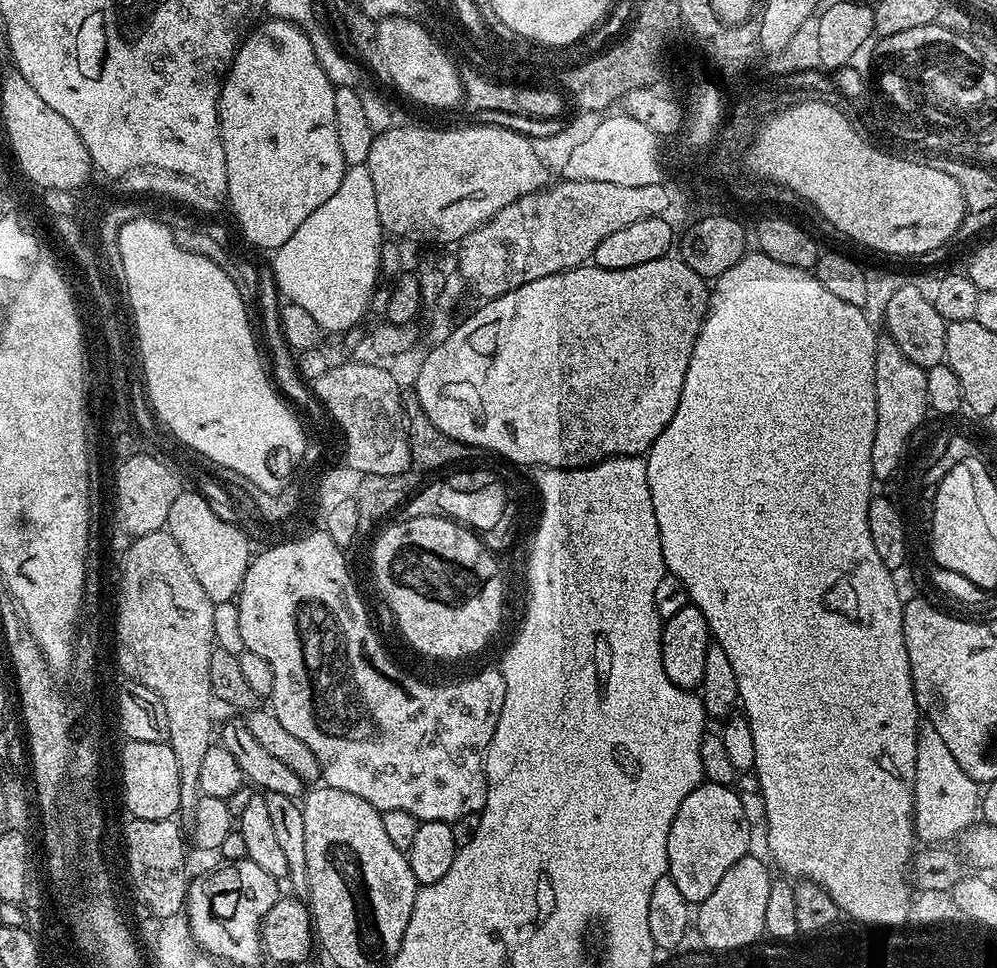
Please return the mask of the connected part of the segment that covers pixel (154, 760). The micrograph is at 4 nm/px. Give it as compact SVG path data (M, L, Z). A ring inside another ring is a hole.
M128 740L120 752L120 788L124 791L124 804L128 807L128 816L138 820L170 820L180 810L180 779L178 761L174 759L174 750L167 742L138 742Z

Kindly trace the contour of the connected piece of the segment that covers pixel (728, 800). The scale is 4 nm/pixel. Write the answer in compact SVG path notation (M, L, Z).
M705 782L697 786L686 798L682 798L682 806L678 806L678 814L674 814L674 822L670 826L670 834L666 842L666 854L668 855L668 874L674 886L678 886L682 898L690 906L698 906L714 894L718 882L743 856L749 855L752 844L753 829L750 827L746 814L743 812L743 804L740 801L740 792L735 787L726 784L714 784Z

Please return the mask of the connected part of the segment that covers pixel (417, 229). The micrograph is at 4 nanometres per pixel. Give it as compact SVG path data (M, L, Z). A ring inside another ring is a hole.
M475 122L469 124L469 128L419 128L416 124L408 124L405 128L393 126L387 128L385 132L373 135L366 166L370 170L370 182L374 182L378 223L385 233L404 242L406 240L421 240L424 246L452 246L469 236L476 228L481 228L490 218L494 218L494 214L498 214L498 210L502 210L502 206L508 206L519 196L536 192L549 183L550 171L534 154L534 147L531 145L529 137L518 134L514 130L506 130L502 126L486 126Z

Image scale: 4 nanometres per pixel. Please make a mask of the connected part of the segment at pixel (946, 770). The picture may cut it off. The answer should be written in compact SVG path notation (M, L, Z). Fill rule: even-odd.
M924 726L920 729L920 737L916 739L916 773L914 774L914 836L921 845L940 846L948 839L959 837L960 833L965 832L977 823L980 810L981 785L975 780L971 780L954 762L954 754L950 754L950 749L946 747L946 742L942 742L942 737L938 735L938 730L930 726Z

